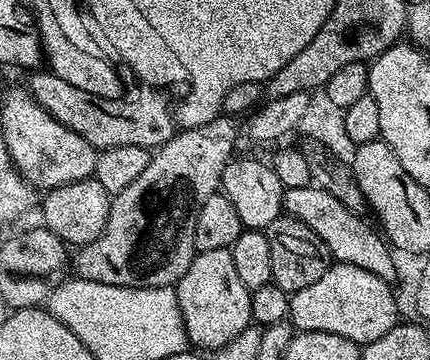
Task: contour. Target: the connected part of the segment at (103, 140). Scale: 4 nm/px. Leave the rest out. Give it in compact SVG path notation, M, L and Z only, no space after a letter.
M47 69L34 70L27 90L39 105L56 117L69 129L85 137L97 151L117 148L121 145L141 145L157 149L167 143L177 131L173 112L167 107L167 99L158 92L133 97L101 98L64 81Z

